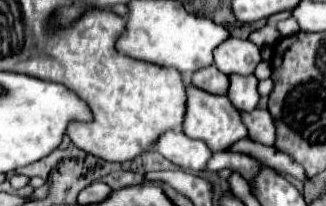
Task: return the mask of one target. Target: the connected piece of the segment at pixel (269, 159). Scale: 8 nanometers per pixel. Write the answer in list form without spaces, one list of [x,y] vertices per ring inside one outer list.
[[[243,138],[241,142],[237,142],[237,146],[233,146],[233,152],[249,154],[251,158],[257,158],[261,164],[265,164],[281,174],[291,174],[299,182],[307,180],[305,170],[301,170],[299,162],[293,162],[293,158],[289,158],[289,154],[277,150],[275,146],[261,146],[259,142],[253,142],[251,138]]]

